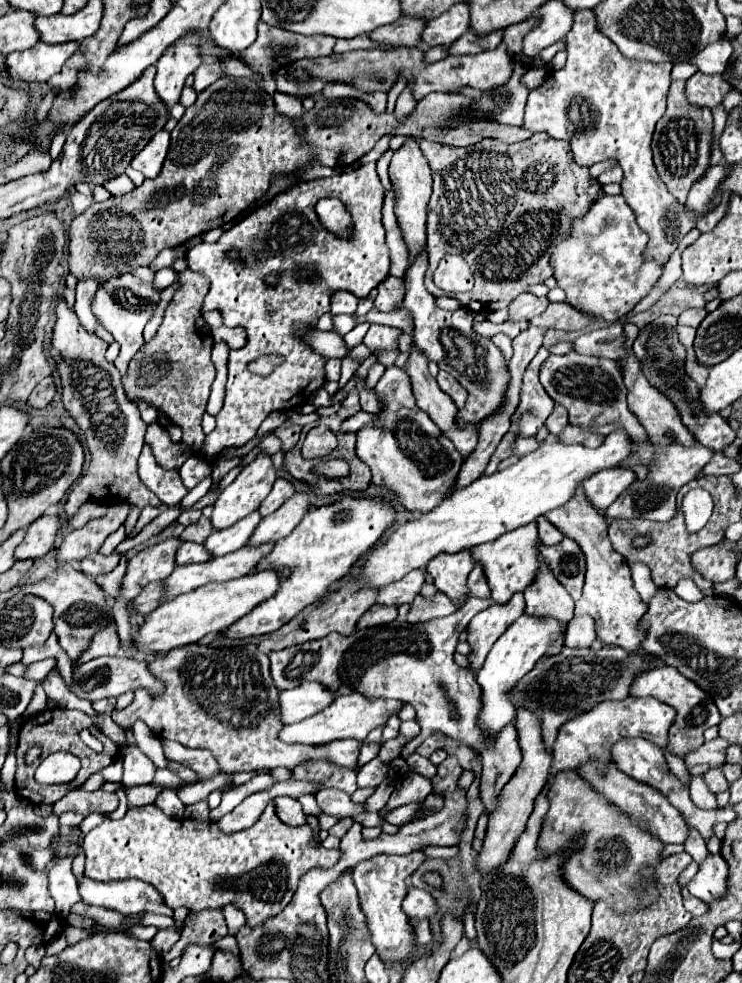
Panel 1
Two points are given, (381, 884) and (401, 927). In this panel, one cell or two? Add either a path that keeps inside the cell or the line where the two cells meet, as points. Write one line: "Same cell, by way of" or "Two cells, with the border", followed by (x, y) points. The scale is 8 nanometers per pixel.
Same cell, by way of (384, 914)

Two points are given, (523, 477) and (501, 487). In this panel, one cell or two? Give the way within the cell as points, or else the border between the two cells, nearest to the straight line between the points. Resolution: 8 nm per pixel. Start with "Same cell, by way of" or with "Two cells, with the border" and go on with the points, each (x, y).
Same cell, by way of (510, 482)

